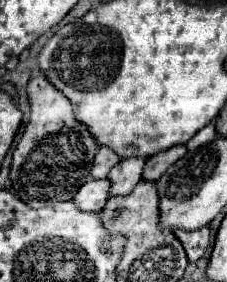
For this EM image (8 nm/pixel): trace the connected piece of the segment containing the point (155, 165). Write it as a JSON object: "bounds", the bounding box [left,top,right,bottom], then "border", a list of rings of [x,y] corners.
{"bounds":[142,145,186,181],"border":[[[174,145],[172,149],[166,149],[166,151],[160,151],[152,157],[146,159],[146,169],[142,173],[142,179],[148,179],[148,181],[158,181],[162,177],[162,173],[174,163],[178,161],[180,157],[186,155],[186,145]]]}

